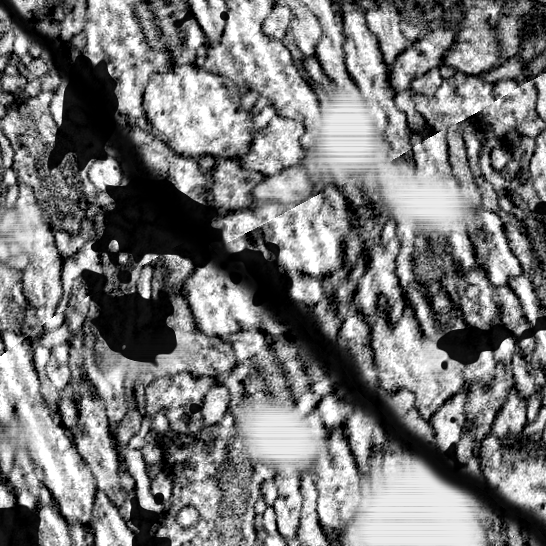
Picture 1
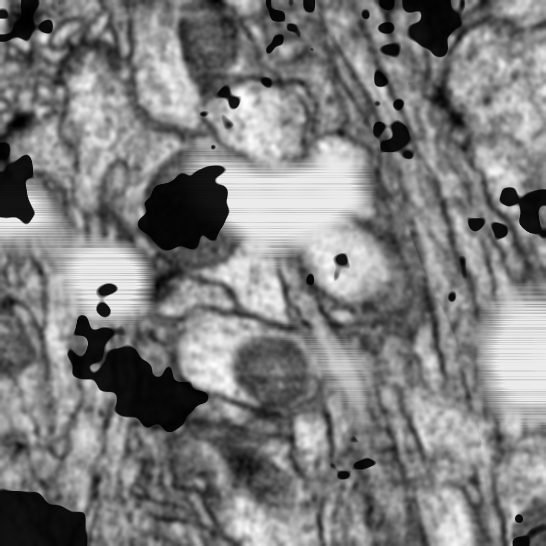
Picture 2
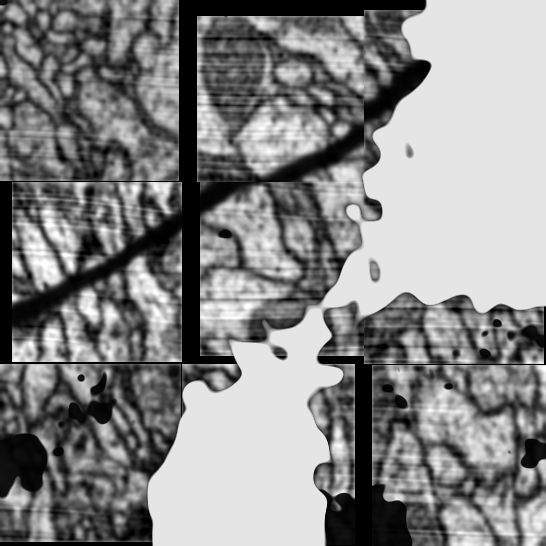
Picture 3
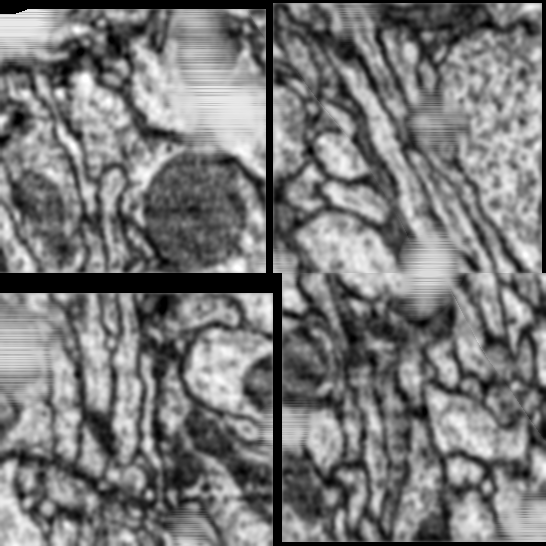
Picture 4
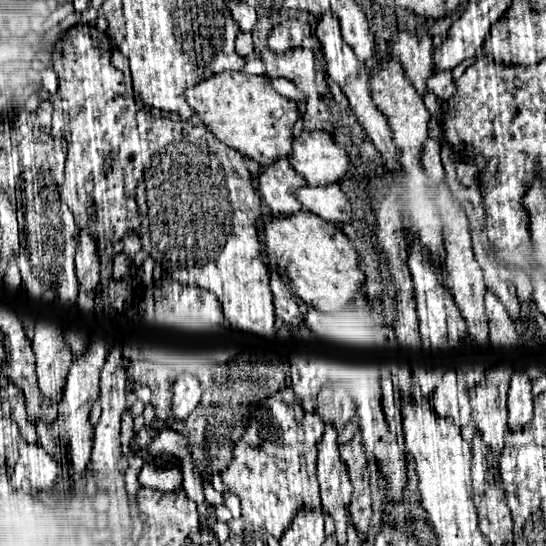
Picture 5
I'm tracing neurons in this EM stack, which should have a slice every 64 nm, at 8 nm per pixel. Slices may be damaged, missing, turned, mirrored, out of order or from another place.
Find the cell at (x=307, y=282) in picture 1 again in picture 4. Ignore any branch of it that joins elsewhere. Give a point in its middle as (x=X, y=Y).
(x=362, y=309)

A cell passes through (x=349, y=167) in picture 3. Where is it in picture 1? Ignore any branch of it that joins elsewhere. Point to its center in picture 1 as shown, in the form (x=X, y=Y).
(x=290, y=186)

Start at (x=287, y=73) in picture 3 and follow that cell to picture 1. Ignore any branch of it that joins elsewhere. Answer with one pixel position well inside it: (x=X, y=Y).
(x=279, y=21)

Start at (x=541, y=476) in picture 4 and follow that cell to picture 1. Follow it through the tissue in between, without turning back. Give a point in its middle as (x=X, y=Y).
(x=511, y=419)

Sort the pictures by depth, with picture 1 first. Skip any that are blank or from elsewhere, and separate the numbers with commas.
1, 5, 2, 4, 3

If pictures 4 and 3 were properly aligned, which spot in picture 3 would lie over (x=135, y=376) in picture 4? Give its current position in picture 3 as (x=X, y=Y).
(x=125, y=318)

